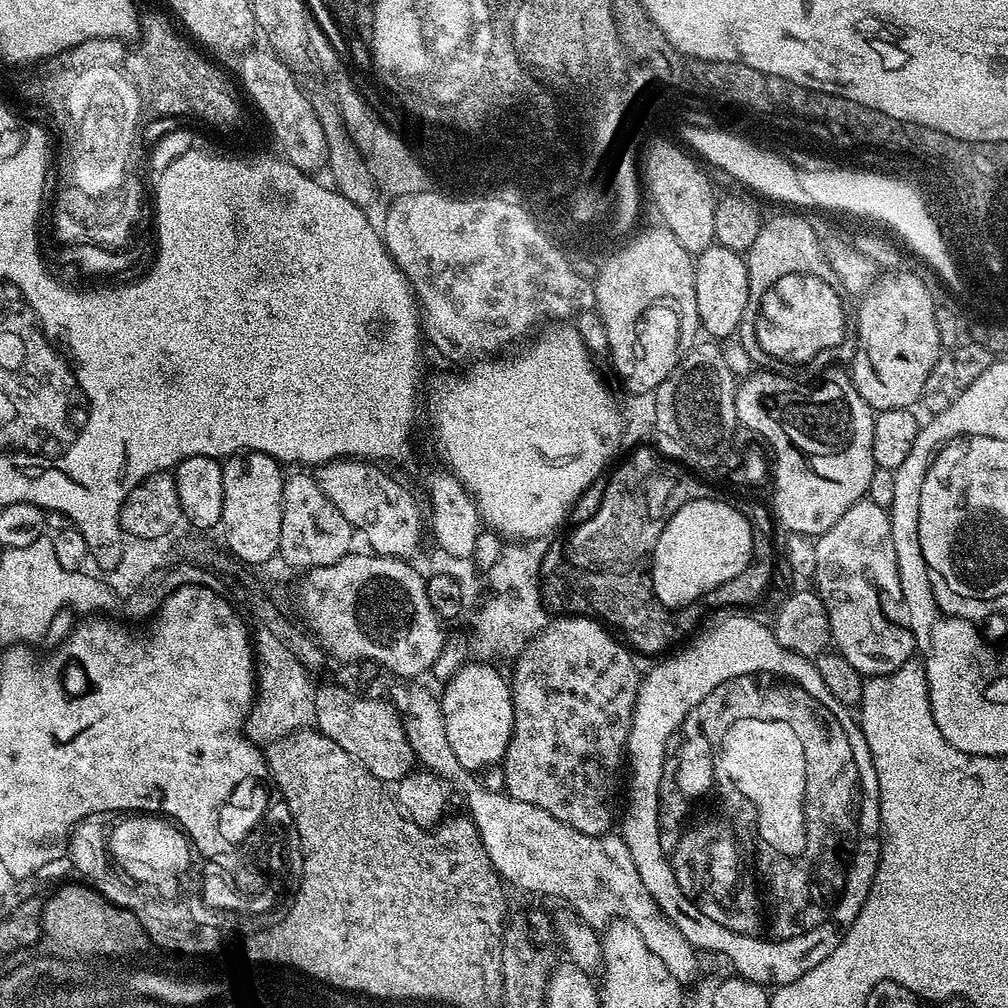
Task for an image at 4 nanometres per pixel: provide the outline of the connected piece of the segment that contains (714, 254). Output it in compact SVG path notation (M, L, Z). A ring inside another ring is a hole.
M713 243L712 247L695 257L694 263L696 266L694 290L701 329L705 333L708 331L712 335L709 337L712 338L735 337L748 301L748 265L745 257L739 252Z

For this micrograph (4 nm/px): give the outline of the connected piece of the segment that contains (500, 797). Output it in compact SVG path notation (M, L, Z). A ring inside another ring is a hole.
M487 787L478 790L474 811L476 811L474 823L476 829L482 834L485 854L488 855L493 870L497 871L505 882L517 880L524 887L522 889L525 893L548 892L547 894L553 897L560 897L575 915L580 915L579 919L587 925L603 925L605 908L606 911L613 912L611 914L613 917L625 920L627 924L634 926L634 930L638 930L638 934L642 934L642 942L650 946L650 951L663 962L666 970L670 970L670 974L674 974L674 978L681 986L688 986L696 979L701 979L699 964L695 960L696 945L680 933L678 926L674 926L674 922L670 922L670 918L664 915L658 902L654 902L650 890L646 890L642 882L642 874L638 874L638 866L634 866L634 858L630 858L630 850L619 835L582 834L566 826L566 822L558 822L558 818L546 814L546 810L538 806L530 806L530 802L518 802L503 790L489 792Z

